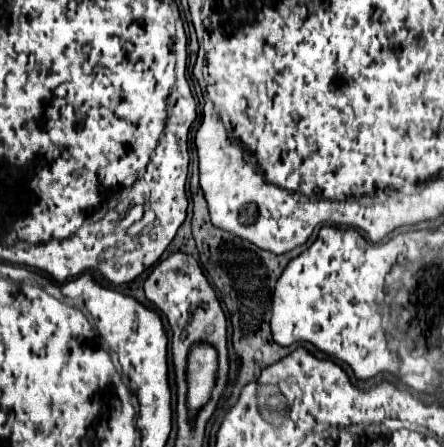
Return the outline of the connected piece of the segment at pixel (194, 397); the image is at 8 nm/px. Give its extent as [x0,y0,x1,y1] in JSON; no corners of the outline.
[188,344,216,414]

